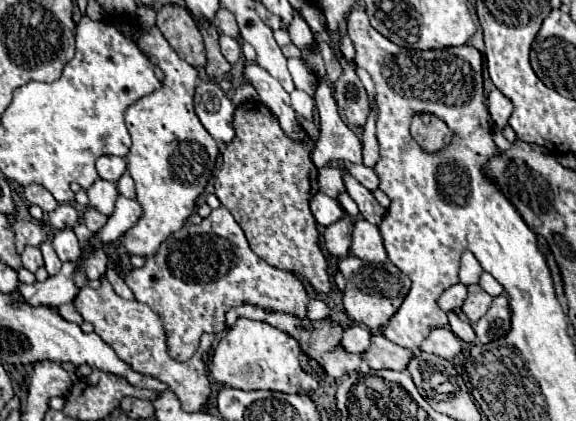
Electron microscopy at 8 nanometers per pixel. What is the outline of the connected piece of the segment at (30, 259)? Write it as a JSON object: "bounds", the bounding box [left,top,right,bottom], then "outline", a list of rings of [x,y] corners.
{"bounds":[21,246,43,272],"outline":[[[27,246],[21,256],[23,256],[23,266],[25,266],[29,272],[37,272],[37,268],[43,266],[41,250],[35,248],[35,246]]]}

